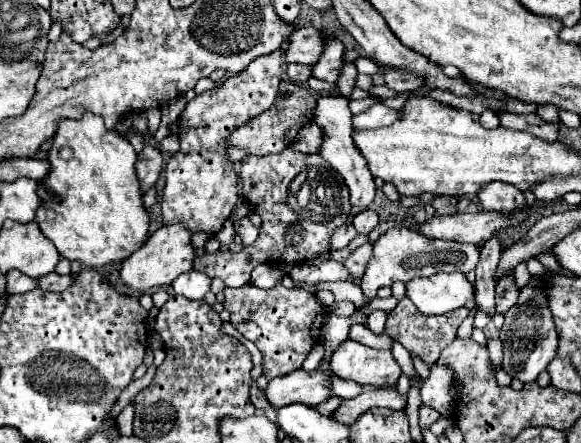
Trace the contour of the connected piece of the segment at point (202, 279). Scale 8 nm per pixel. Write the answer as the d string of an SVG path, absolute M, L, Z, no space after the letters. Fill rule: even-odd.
M191 269L173 281L173 295L185 295L187 299L203 299L211 289L211 277Z

